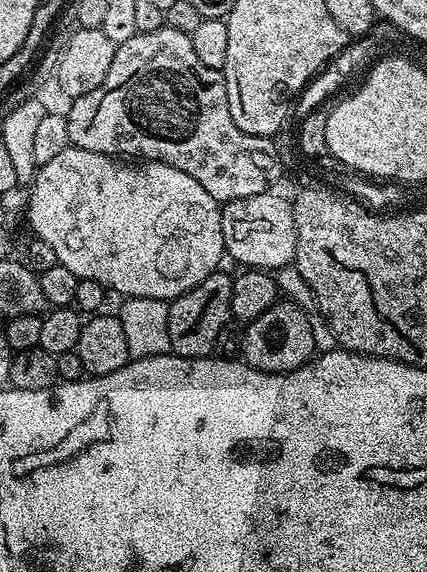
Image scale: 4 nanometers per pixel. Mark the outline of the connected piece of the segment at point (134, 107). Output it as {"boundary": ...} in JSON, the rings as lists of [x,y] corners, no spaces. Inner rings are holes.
{"boundary":[[[163,27],[132,35],[132,39],[115,48],[112,67],[108,67],[104,83],[100,83],[96,91],[88,91],[88,95],[73,98],[69,105],[70,113],[67,112],[65,118],[73,148],[107,155],[127,153],[130,159],[147,157],[147,162],[171,165],[184,171],[184,175],[192,175],[192,179],[220,203],[265,193],[284,173],[271,138],[248,135],[236,127],[236,119],[232,119],[232,111],[228,111],[225,72],[204,67],[192,47],[190,35],[184,31]]]}

